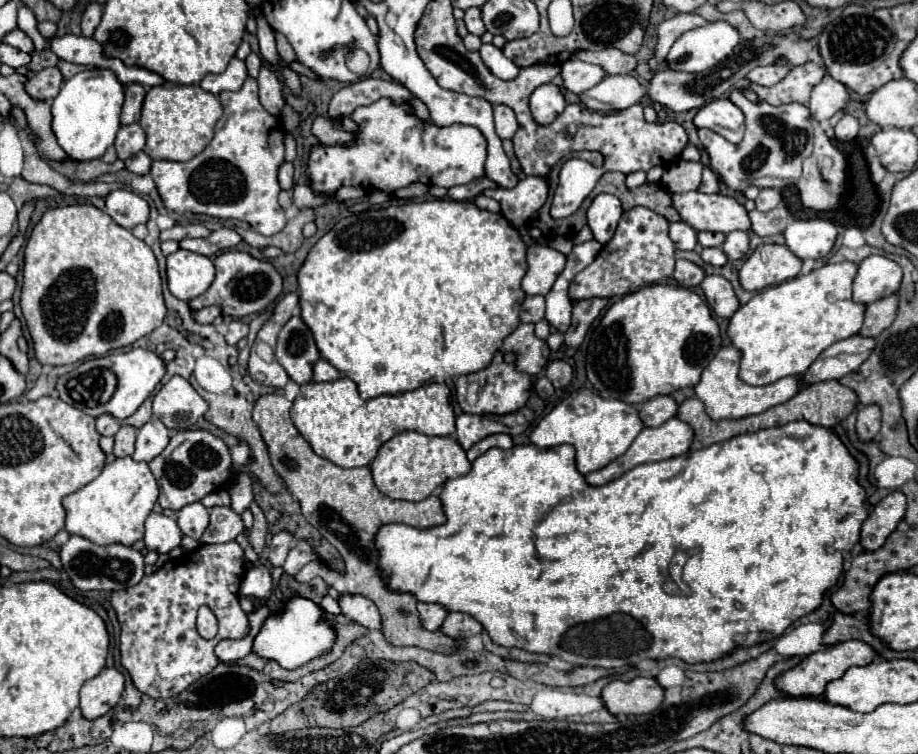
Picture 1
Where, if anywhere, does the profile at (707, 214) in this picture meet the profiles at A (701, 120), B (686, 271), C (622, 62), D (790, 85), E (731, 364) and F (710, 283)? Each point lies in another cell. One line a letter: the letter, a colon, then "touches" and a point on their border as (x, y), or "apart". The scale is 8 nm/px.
A: apart
B: apart
C: apart
D: apart
E: apart
F: apart

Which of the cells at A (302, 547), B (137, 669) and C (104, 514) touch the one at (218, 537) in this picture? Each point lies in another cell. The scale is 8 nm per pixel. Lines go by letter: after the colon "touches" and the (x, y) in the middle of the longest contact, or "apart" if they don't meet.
A: apart
B: touches (218, 543)
C: apart

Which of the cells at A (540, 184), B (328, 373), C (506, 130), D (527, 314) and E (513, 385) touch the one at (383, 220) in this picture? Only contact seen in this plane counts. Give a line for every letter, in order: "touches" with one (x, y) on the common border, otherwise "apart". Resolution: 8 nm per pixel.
A: touches (507, 220)
B: touches (333, 365)
C: apart
D: touches (520, 309)
E: touches (480, 369)

